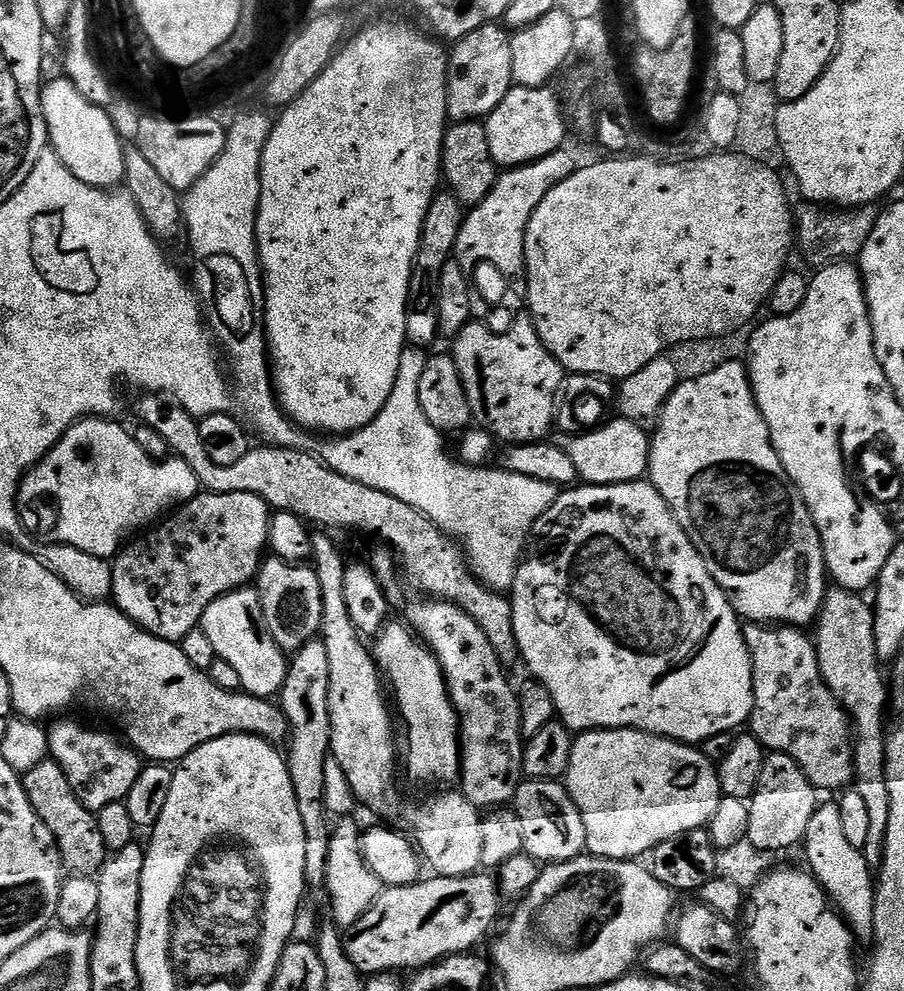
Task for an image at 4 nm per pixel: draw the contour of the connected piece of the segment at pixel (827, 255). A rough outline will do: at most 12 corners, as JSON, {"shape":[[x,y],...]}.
{"shape":[[794,208],[794,240],[815,266],[859,257],[878,212]]}

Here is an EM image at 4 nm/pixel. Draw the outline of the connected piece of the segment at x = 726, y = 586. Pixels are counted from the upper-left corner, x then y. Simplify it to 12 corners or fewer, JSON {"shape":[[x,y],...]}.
{"shape":[[739,359],[681,379],[647,479],[737,616],[815,625],[820,531]]}

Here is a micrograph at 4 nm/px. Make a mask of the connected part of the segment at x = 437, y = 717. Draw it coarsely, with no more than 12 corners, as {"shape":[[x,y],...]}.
{"shape":[[407,623],[374,659],[408,731],[416,784],[460,778],[460,716],[436,656]]}

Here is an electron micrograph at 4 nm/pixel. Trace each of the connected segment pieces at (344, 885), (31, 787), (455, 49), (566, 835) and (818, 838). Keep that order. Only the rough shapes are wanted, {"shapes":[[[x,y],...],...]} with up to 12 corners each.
{"shapes":[[[355,820],[331,831],[325,893],[348,929],[383,884],[366,866]],[[49,758],[23,773],[61,865],[95,877],[110,853],[96,813]],[[509,29],[448,52],[449,121],[483,121],[513,88]],[[525,779],[514,810],[523,855],[585,855],[586,826],[563,783]],[[839,803],[802,841],[807,871],[857,941],[874,937],[876,882]]]}

